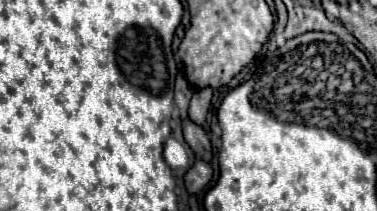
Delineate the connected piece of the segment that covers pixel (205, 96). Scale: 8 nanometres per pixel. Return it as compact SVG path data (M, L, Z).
M204 87L200 91L194 91L192 101L190 101L190 109L188 109L188 115L194 123L198 123L198 125L204 123L210 101L212 101L212 87Z

